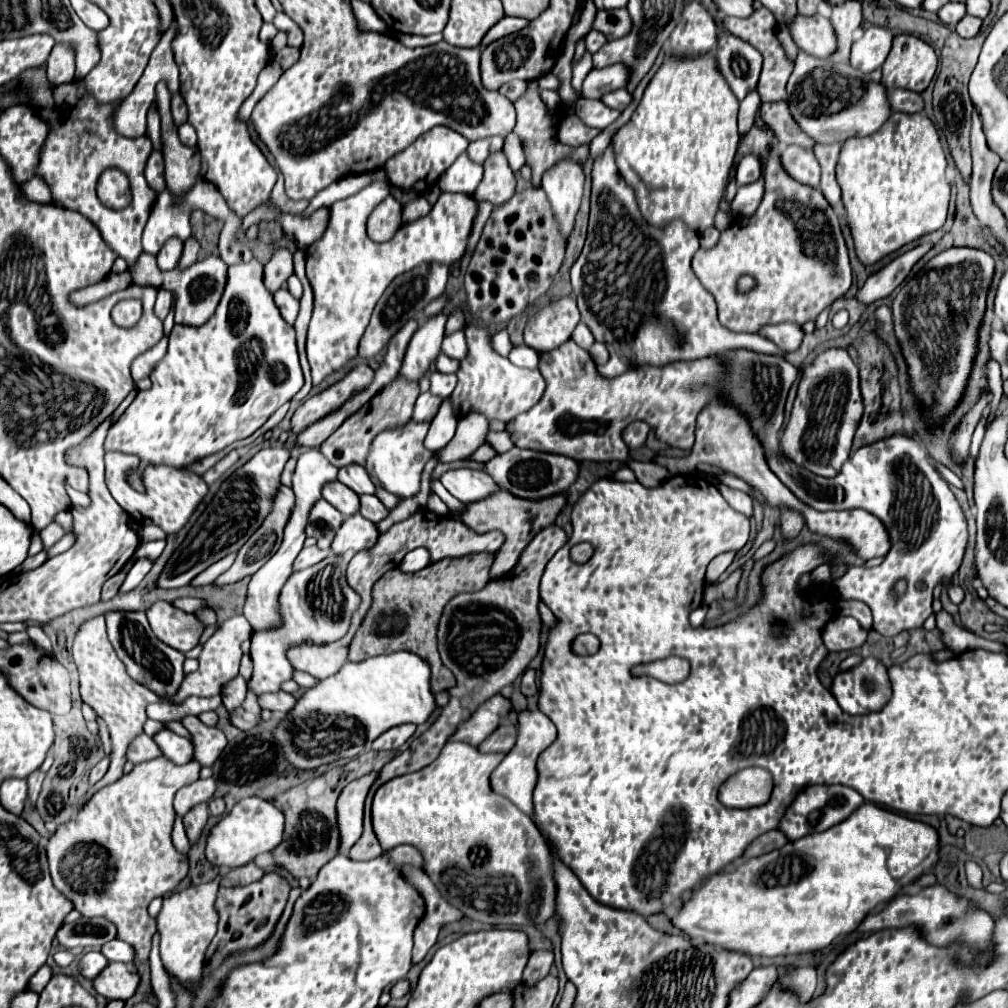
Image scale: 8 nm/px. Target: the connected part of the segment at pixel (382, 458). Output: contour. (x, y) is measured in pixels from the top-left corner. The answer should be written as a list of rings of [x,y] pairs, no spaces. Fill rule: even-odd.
[[[408,421],[404,427],[398,429],[386,429],[382,433],[378,433],[378,437],[374,437],[372,445],[370,445],[370,453],[364,461],[364,467],[372,479],[372,483],[380,485],[382,489],[400,495],[402,499],[414,497],[420,489],[420,475],[424,465],[434,457],[434,451],[424,447],[424,437],[430,429],[430,423],[416,423],[416,421]]]

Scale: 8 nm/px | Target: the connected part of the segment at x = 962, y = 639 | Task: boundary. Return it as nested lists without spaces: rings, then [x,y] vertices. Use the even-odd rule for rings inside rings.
[[[940,609],[936,613],[936,627],[940,629],[944,649],[948,649],[954,655],[968,651],[968,649],[974,649],[974,647],[982,647],[982,649],[988,649],[988,651],[1000,651],[1002,649],[1002,643],[982,639],[982,637],[962,629],[960,625],[956,625],[954,617],[946,609]]]

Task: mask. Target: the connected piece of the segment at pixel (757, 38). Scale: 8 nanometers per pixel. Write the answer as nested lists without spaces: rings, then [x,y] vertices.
[[[760,7],[756,9],[750,17],[746,19],[738,19],[738,17],[724,17],[724,31],[728,31],[730,35],[750,43],[752,47],[756,47],[762,57],[764,57],[764,67],[762,67],[762,75],[760,75],[760,83],[758,83],[758,93],[762,101],[786,101],[786,81],[794,69],[794,61],[790,61],[786,57],[786,51],[782,47],[782,43],[776,37],[776,17],[774,13],[770,13],[770,9]]]

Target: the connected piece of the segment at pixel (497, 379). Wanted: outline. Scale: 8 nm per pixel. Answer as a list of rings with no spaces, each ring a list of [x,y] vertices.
[[[470,323],[466,329],[468,355],[460,361],[458,369],[458,385],[450,399],[454,401],[454,409],[458,415],[466,415],[470,409],[480,411],[488,419],[510,421],[516,415],[534,407],[544,393],[544,377],[538,369],[520,369],[512,365],[506,357],[498,355],[492,349],[492,333],[486,327],[478,327]]]

